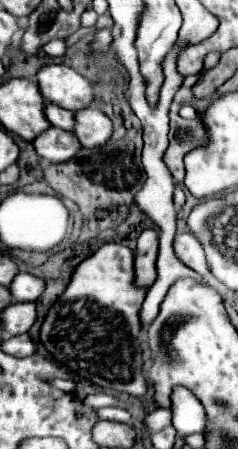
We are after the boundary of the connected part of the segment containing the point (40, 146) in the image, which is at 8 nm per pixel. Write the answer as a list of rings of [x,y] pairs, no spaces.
[[[50,126],[42,134],[38,134],[32,140],[32,146],[38,152],[38,156],[46,158],[48,162],[64,162],[64,160],[70,160],[82,148],[78,144],[78,140],[74,142],[72,132],[66,132],[66,130],[54,128],[54,126]]]

